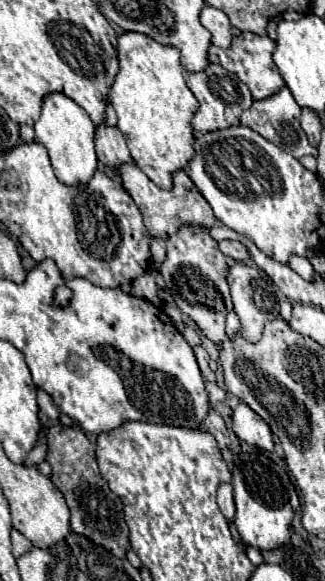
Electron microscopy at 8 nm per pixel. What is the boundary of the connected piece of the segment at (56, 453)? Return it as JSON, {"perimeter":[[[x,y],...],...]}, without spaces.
{"perimeter":[[[54,423],[46,429],[46,461],[52,465],[50,481],[64,495],[70,509],[70,529],[82,537],[88,537],[92,543],[104,547],[114,557],[124,559],[130,549],[128,525],[124,519],[124,505],[116,493],[108,487],[108,481],[100,475],[94,443],[86,437],[84,431]]]}

